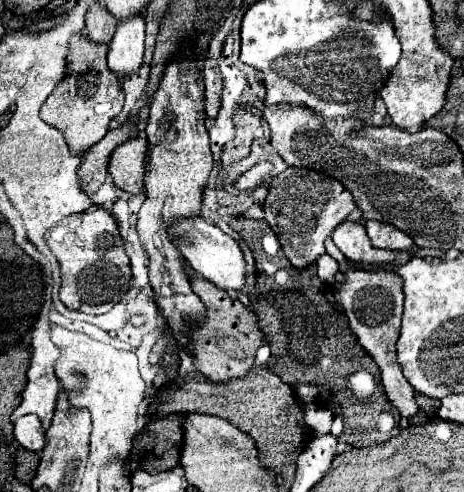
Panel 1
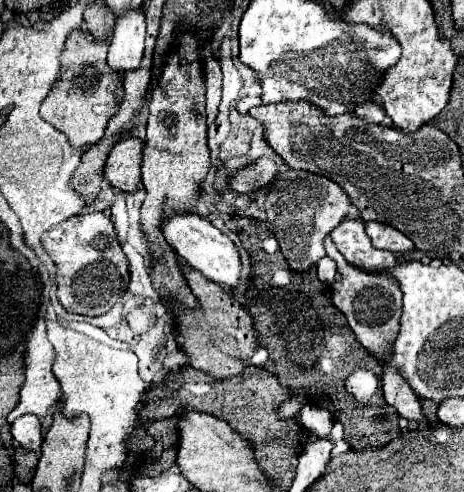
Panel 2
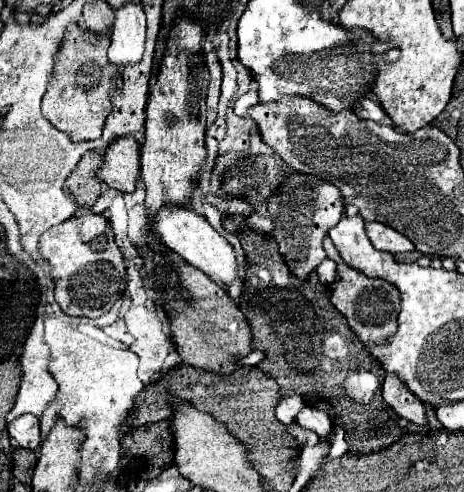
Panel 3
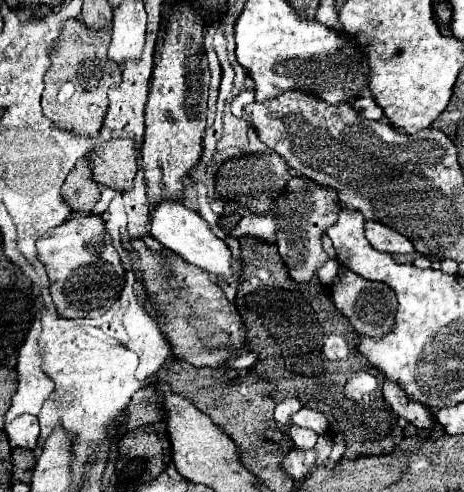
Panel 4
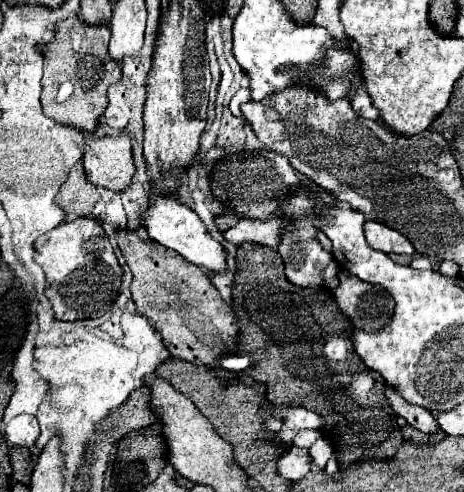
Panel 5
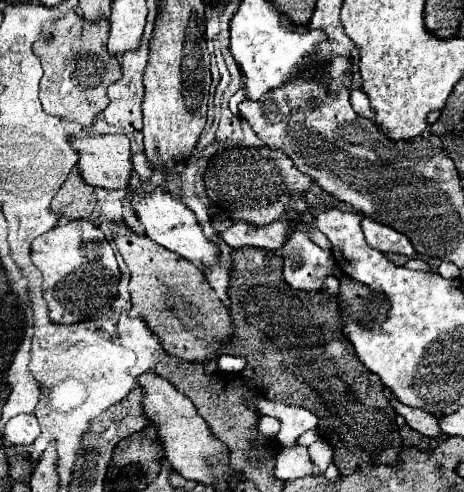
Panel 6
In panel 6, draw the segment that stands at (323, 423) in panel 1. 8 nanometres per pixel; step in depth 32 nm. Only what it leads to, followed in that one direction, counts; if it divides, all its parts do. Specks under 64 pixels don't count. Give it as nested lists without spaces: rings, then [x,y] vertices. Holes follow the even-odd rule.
[[[264,396],[260,398],[252,398],[252,406],[256,408],[256,412],[260,412],[262,416],[274,416],[276,420],[280,420],[280,432],[276,436],[276,440],[280,440],[282,446],[294,446],[298,436],[310,428],[316,428],[318,420],[312,412],[298,408],[298,406],[288,406],[284,402],[276,402],[276,400],[268,400]]]

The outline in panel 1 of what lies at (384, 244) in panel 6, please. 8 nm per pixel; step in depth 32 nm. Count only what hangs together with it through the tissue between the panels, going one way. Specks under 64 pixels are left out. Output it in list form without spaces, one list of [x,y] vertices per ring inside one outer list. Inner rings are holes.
[[[368,220],[366,222],[366,232],[368,232],[374,248],[384,248],[384,250],[410,250],[414,246],[414,242],[412,242],[410,236],[406,236],[398,228],[390,226],[390,224],[384,224],[384,222]]]

